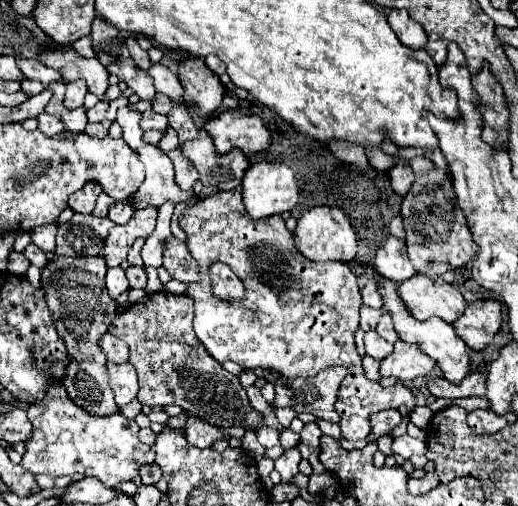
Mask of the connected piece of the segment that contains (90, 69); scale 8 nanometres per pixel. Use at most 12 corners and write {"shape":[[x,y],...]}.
{"shape":[[49,51],[41,61],[65,81],[85,79],[99,101],[107,101],[109,73],[99,59],[71,51]]}

